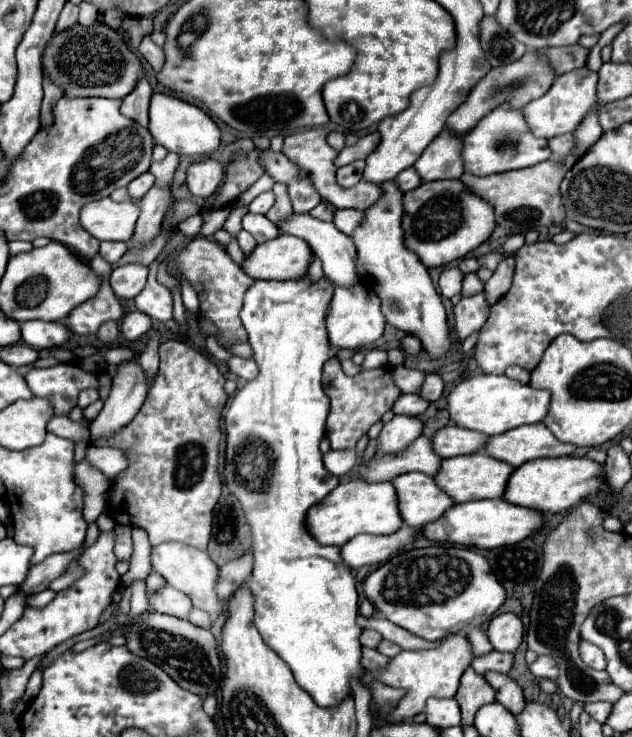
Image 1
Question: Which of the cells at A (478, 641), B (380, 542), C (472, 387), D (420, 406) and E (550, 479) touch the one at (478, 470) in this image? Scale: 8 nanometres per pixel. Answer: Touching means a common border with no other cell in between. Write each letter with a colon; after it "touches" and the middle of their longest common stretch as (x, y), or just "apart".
A: apart
B: apart
C: apart
D: apart
E: touches (506, 482)

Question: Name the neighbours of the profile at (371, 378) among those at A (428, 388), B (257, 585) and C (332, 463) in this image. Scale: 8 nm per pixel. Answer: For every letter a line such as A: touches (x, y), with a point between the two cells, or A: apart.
A: apart
B: touches (325, 394)
C: touches (342, 448)

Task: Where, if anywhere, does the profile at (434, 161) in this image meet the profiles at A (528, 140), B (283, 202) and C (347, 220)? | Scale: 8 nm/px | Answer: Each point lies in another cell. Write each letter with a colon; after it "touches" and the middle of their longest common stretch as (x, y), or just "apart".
A: touches (461, 155)
B: apart
C: apart

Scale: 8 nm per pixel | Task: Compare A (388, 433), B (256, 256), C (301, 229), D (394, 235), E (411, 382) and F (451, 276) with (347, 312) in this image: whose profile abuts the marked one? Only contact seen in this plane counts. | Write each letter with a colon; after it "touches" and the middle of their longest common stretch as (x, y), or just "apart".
A: apart
B: apart
C: touches (347, 287)
D: touches (378, 298)
E: apart
F: apart

